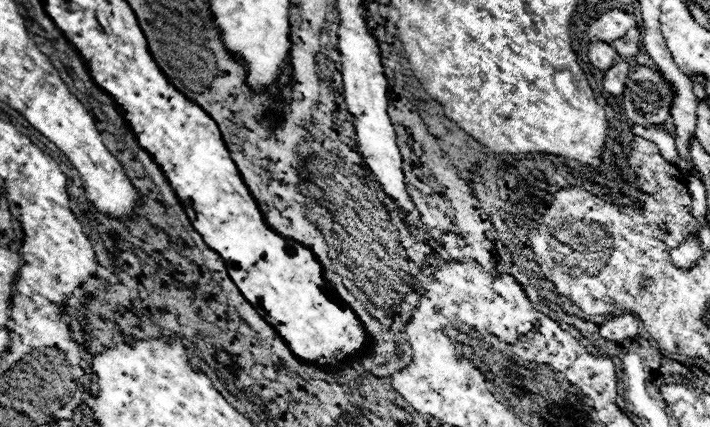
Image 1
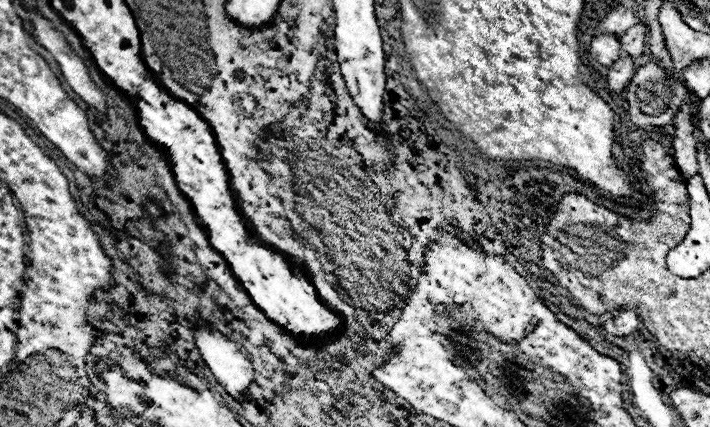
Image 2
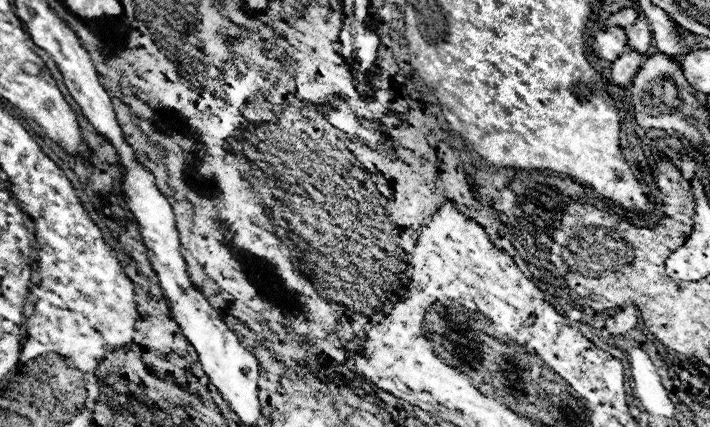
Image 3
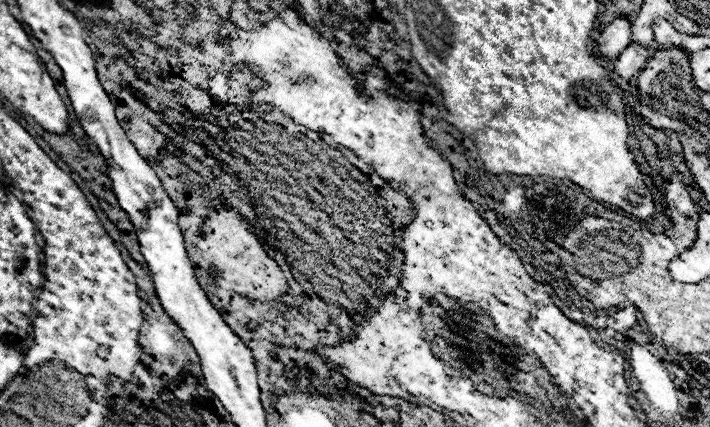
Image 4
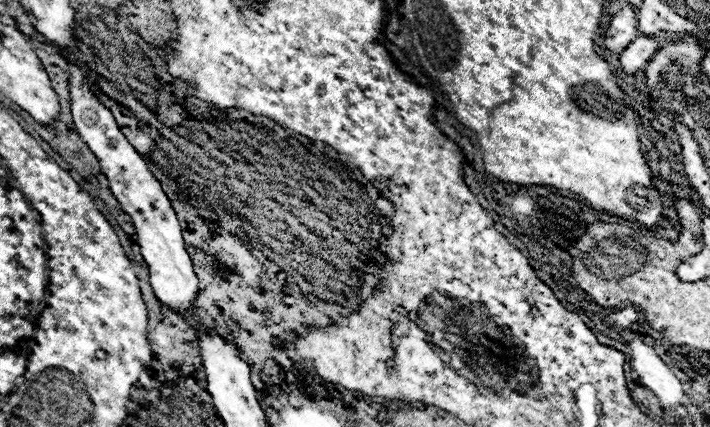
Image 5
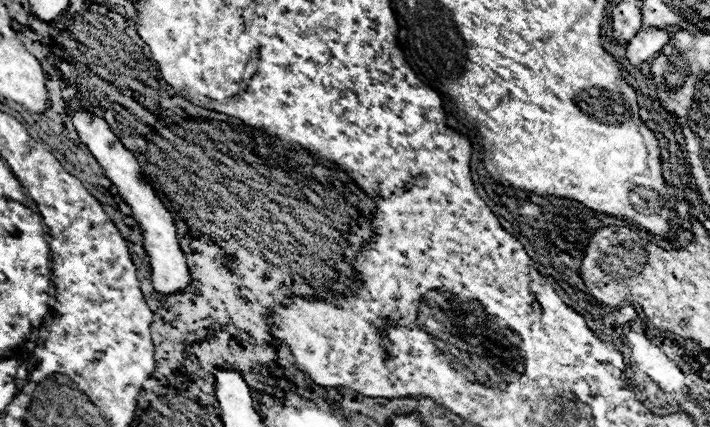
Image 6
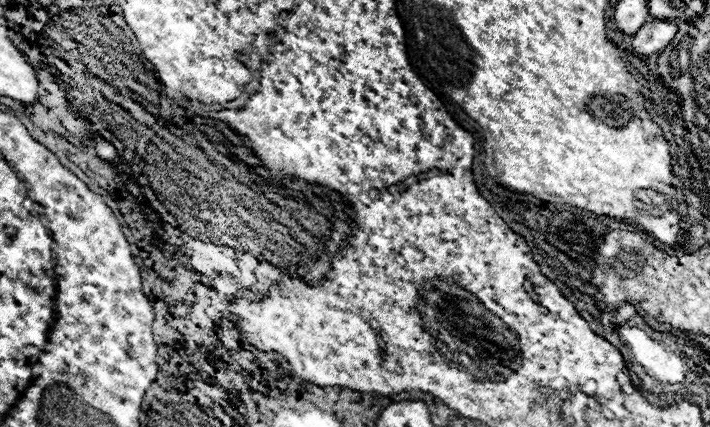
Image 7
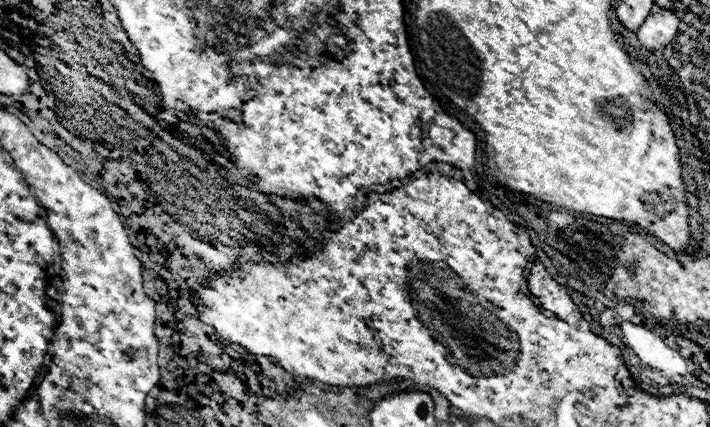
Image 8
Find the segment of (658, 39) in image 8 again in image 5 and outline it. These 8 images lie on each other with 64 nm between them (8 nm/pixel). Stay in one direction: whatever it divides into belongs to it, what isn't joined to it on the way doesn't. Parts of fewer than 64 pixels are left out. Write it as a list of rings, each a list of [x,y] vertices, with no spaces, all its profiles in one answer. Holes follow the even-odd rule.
[[[638,36],[622,54],[620,54],[620,68],[624,74],[636,74],[644,68],[644,64],[658,52],[658,40]]]

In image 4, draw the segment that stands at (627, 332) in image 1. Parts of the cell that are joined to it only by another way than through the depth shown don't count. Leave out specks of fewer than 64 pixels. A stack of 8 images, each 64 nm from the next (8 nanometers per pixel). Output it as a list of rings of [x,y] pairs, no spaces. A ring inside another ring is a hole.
[[[628,306],[628,308],[624,308],[624,310],[616,312],[616,314],[612,314],[612,316],[608,318],[608,326],[610,326],[610,328],[614,328],[616,332],[630,330],[630,328],[632,328],[632,326],[636,326],[636,322],[638,322],[636,312],[638,312],[638,310],[636,310],[634,306]]]

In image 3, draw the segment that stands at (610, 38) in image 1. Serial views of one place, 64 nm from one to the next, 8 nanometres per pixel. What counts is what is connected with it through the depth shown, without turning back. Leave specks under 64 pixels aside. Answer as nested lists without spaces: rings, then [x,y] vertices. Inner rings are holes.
[[[622,8],[622,10],[614,12],[614,14],[606,20],[604,30],[612,28],[612,26],[618,26],[618,28],[630,28],[632,24],[636,24],[636,20],[638,20],[638,12],[636,12],[634,8]]]

